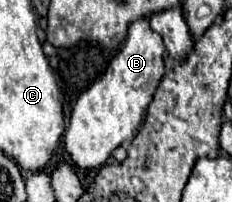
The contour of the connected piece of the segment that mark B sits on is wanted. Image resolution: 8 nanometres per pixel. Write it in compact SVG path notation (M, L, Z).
M137 19L135 23L131 23L125 43L111 59L103 77L79 95L71 111L71 123L64 132L63 145L77 167L101 167L115 147L137 135L141 117L147 111L153 93L165 73L163 57L163 39L159 37L159 33L151 31L147 19Z

